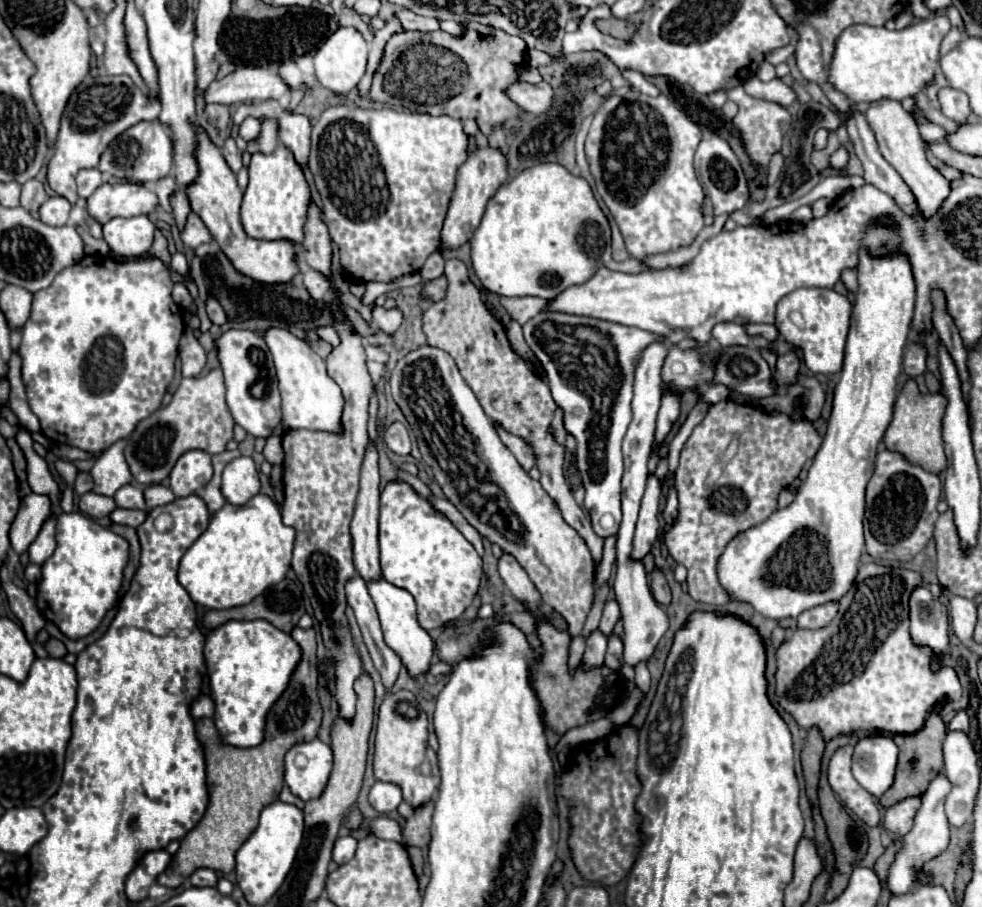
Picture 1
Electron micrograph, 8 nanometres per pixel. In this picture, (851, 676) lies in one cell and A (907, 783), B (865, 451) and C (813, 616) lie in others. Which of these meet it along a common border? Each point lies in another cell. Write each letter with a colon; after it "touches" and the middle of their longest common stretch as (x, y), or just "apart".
A: touches (914, 731)
B: touches (853, 582)
C: touches (821, 627)

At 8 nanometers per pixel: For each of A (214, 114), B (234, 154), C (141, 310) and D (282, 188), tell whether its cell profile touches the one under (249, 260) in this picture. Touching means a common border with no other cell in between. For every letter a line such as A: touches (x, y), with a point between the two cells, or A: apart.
A: touches (209, 138)
B: touches (226, 162)
C: apart
D: touches (259, 238)

